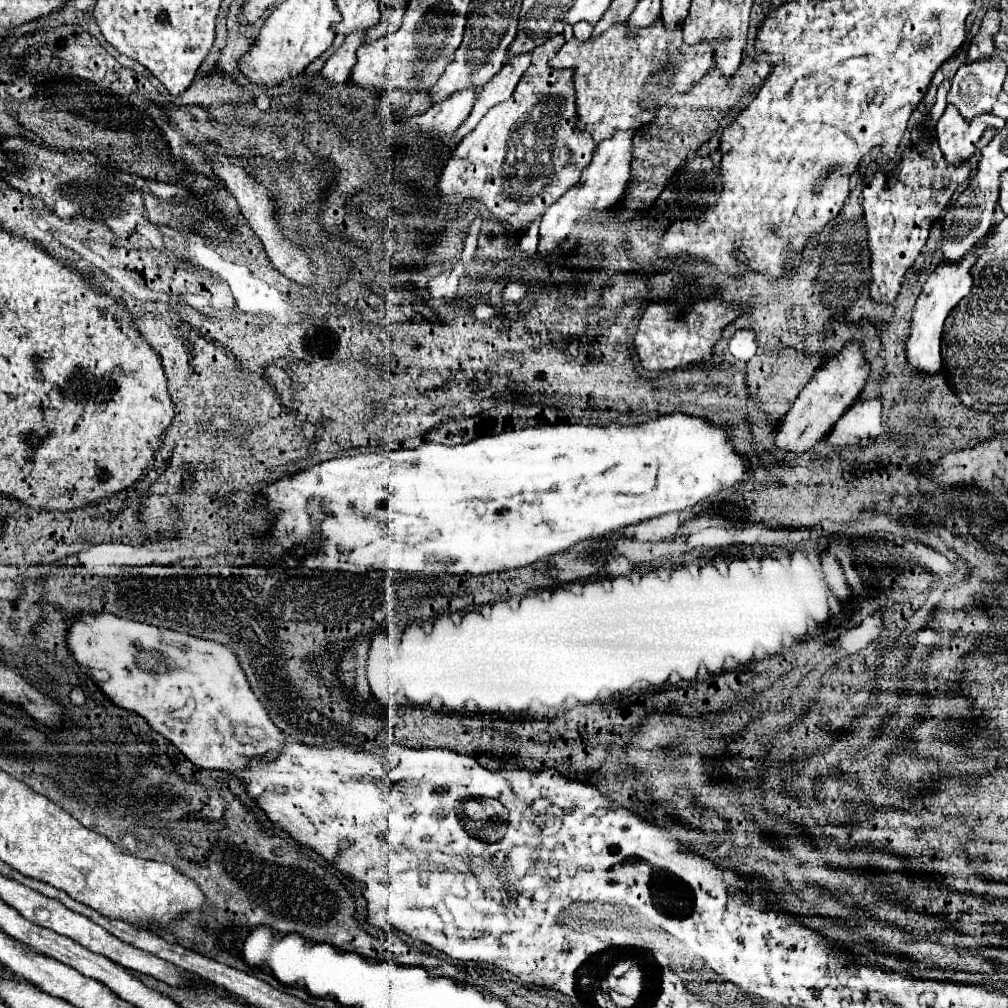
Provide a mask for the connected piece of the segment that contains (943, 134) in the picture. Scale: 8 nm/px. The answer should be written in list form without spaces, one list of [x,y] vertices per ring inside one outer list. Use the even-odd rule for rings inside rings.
[[[946,106],[936,124],[936,136],[946,160],[950,164],[958,164],[962,160],[968,160],[976,152],[976,144],[988,126],[1002,130],[1005,124],[1005,120],[994,116],[992,112],[966,122],[966,118],[962,118],[962,114],[954,110],[954,106]]]

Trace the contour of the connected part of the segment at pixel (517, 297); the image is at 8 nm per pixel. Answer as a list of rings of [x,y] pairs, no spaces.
[[[506,284],[504,292],[502,292],[502,298],[510,300],[510,302],[520,302],[522,296],[524,296],[524,288],[522,286],[508,286]]]

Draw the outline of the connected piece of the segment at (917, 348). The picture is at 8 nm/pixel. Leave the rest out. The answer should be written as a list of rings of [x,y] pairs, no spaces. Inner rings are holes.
[[[982,240],[978,246],[974,246],[974,250],[970,254],[966,254],[966,258],[962,258],[962,262],[958,262],[958,266],[948,266],[948,262],[940,262],[936,266],[936,270],[928,276],[928,280],[922,286],[922,294],[918,296],[918,302],[914,306],[912,312],[912,326],[910,326],[910,338],[906,342],[906,356],[908,362],[912,366],[916,366],[918,370],[930,372],[930,374],[942,374],[942,328],[944,328],[944,320],[948,318],[948,314],[952,312],[952,308],[970,292],[972,286],[972,266],[978,258],[978,254],[986,248],[986,242]]]

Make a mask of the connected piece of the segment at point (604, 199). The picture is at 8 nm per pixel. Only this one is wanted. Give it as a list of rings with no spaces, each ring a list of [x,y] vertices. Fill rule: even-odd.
[[[618,130],[618,134],[612,134],[610,138],[606,138],[606,142],[600,142],[592,162],[586,166],[586,170],[582,170],[580,180],[574,184],[574,188],[570,188],[566,194],[562,194],[562,198],[558,198],[558,202],[554,202],[542,222],[540,222],[540,244],[538,250],[552,250],[556,246],[560,246],[560,242],[564,242],[566,238],[570,238],[572,234],[572,226],[578,218],[584,216],[586,210],[592,208],[606,208],[612,206],[616,202],[620,202],[624,190],[626,190],[626,182],[630,178],[630,162],[632,162],[632,138],[634,138],[634,130]]]

